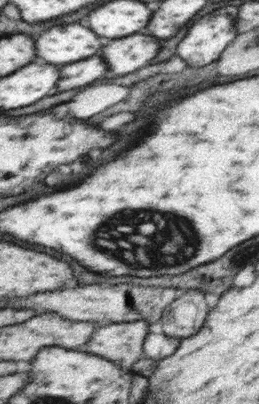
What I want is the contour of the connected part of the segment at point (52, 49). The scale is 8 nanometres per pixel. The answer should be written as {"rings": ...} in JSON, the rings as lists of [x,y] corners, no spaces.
{"rings":[[[80,23],[52,27],[50,31],[42,33],[36,43],[38,57],[54,65],[76,63],[96,55],[102,49],[100,37]]]}

